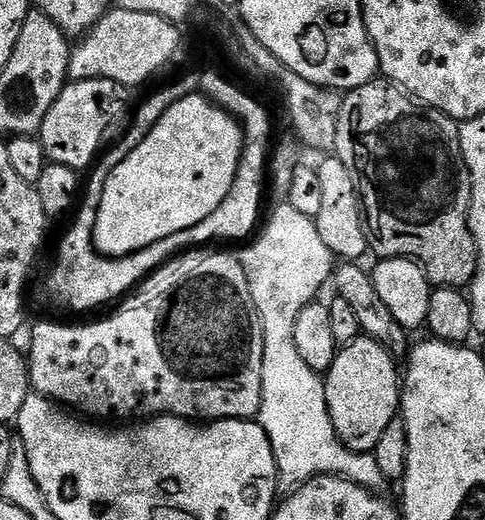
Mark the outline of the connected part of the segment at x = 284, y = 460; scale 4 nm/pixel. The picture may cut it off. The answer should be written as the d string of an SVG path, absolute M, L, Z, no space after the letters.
M288 205L273 207L271 213L273 216L269 219L269 228L265 232L262 230L248 244L250 247L245 252L240 252L239 258L247 273L247 285L251 289L255 309L259 309L259 321L263 325L265 338L263 397L259 422L271 441L280 482L300 485L308 479L314 479L317 475L338 475L344 479L350 479L360 487L377 489L377 486L382 486L383 480L375 457L372 453L347 449L343 441L339 441L335 433L335 425L331 425L331 417L327 409L325 380L318 372L311 369L311 365L307 365L307 361L303 361L303 357L299 357L299 349L295 349L295 321L299 321L299 313L303 313L305 306L320 296L317 294L320 293L321 286L324 283L326 286L332 280L335 256L329 252L327 245L323 245L323 237L319 237L319 229L310 216L299 213L299 209Z

